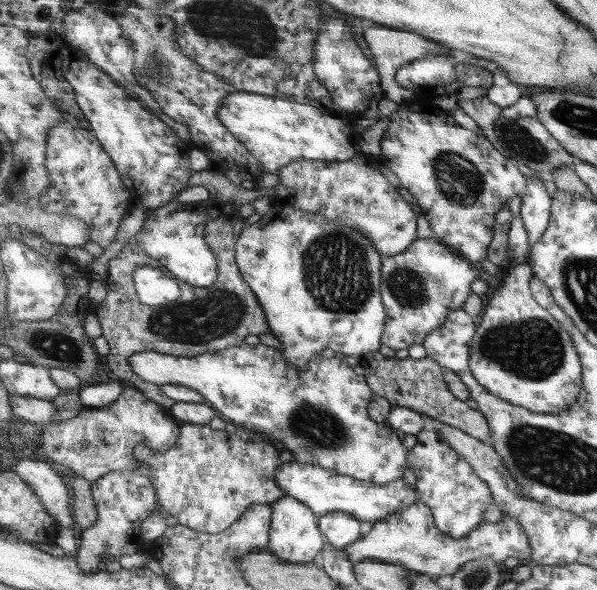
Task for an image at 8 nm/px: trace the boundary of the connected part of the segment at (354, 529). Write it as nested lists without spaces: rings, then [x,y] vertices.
[[[332,512],[319,517],[319,528],[331,546],[344,549],[363,538],[368,526],[363,520],[344,512]]]

